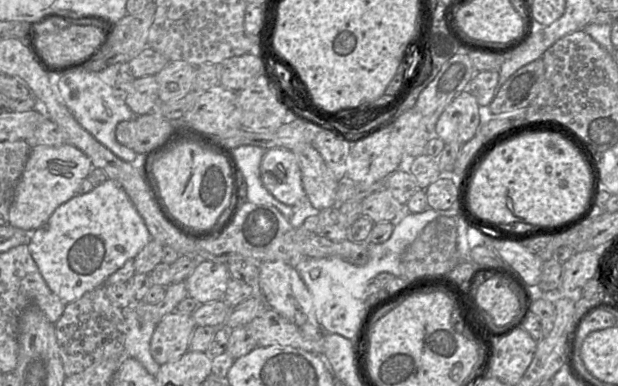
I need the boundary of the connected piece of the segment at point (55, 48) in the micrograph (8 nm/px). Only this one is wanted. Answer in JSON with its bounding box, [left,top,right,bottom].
[36,25,104,67]

